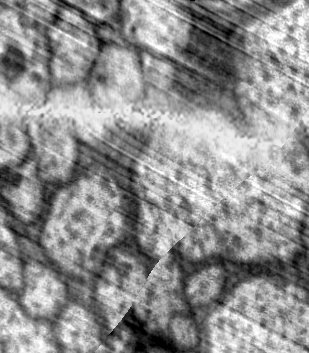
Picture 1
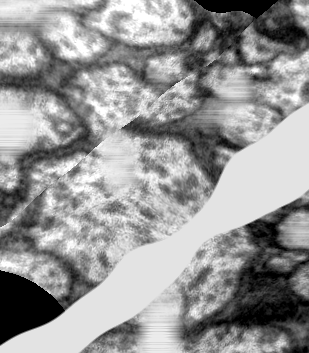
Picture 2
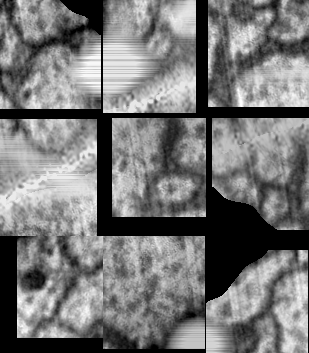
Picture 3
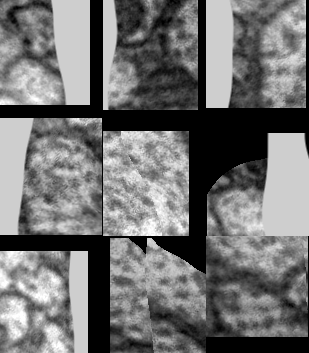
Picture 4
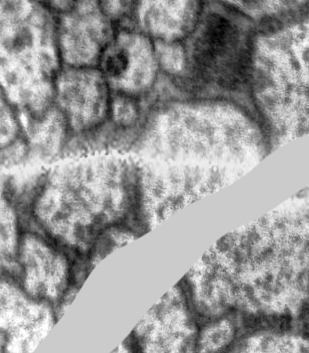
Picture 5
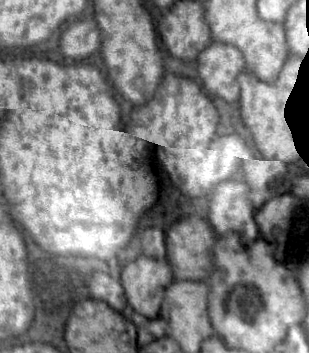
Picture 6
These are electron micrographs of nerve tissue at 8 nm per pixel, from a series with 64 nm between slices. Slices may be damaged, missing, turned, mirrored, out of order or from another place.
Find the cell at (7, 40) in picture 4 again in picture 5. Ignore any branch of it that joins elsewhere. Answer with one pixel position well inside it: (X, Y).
(83, 32)

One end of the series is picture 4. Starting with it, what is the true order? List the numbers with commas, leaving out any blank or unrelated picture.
4, 6, 2, 1, 3, 5

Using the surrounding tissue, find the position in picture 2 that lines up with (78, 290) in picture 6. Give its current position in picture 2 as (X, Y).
(277, 282)

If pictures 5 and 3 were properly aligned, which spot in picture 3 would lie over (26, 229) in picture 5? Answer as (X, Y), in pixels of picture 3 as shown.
(216, 93)

